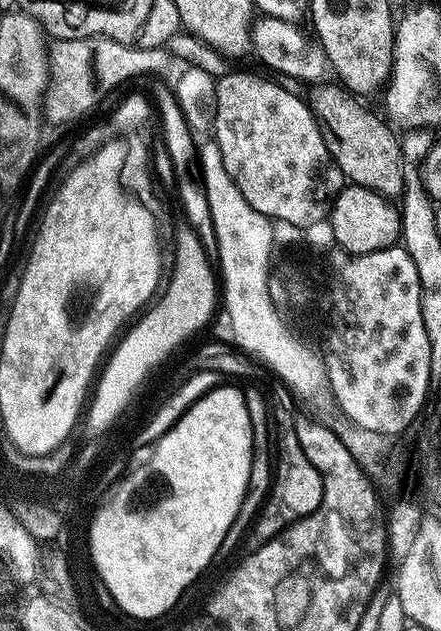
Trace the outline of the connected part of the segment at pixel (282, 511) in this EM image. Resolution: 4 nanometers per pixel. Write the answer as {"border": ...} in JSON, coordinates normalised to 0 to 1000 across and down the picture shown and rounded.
{"border":[[[639,607],[621,609],[624,613],[612,620],[608,618],[608,651],[615,658],[615,669],[619,675],[619,712],[624,716],[624,742],[619,746],[621,756],[617,758],[615,780],[608,784],[605,796],[590,805],[580,824],[553,853],[551,867],[558,875],[571,876],[599,867],[603,859],[612,859],[644,846],[658,835],[660,829],[669,829],[683,823],[694,824],[712,813],[723,803],[735,788],[732,758],[719,748],[717,740],[692,721],[692,715],[683,708],[683,702],[673,694],[671,683],[671,656],[662,655],[653,639],[642,634],[658,631],[658,620]]]}

